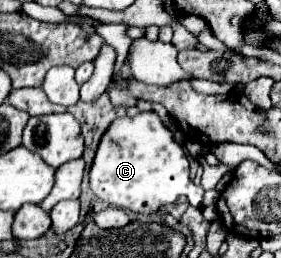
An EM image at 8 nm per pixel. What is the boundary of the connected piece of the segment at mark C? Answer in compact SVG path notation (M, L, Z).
M140 111L134 117L118 117L110 123L110 127L104 131L100 145L96 149L96 157L90 169L90 189L98 199L104 203L140 213L140 215L154 215L158 213L166 203L176 203L180 195L188 195L190 205L198 207L202 203L204 189L192 185L190 181L190 161L180 143L176 143L174 133L162 123L162 119L156 115L156 111Z

